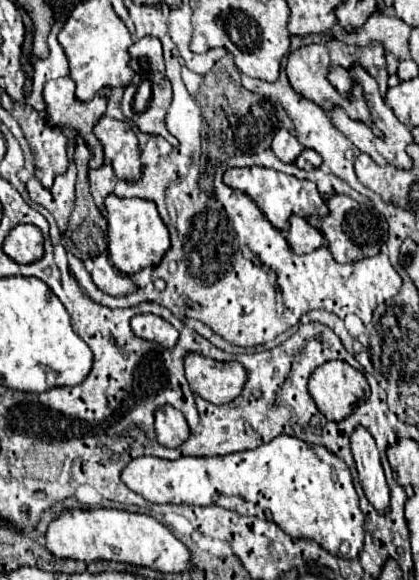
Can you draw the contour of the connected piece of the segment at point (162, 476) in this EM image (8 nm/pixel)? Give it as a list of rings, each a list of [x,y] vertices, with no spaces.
[[[277,435],[265,445],[223,457],[179,457],[167,461],[143,455],[121,471],[121,481],[151,503],[219,505],[241,515],[271,519],[289,535],[315,539],[333,555],[339,555],[343,541],[349,543],[349,559],[355,559],[363,549],[363,513],[349,467],[327,447],[311,445],[291,435]]]

